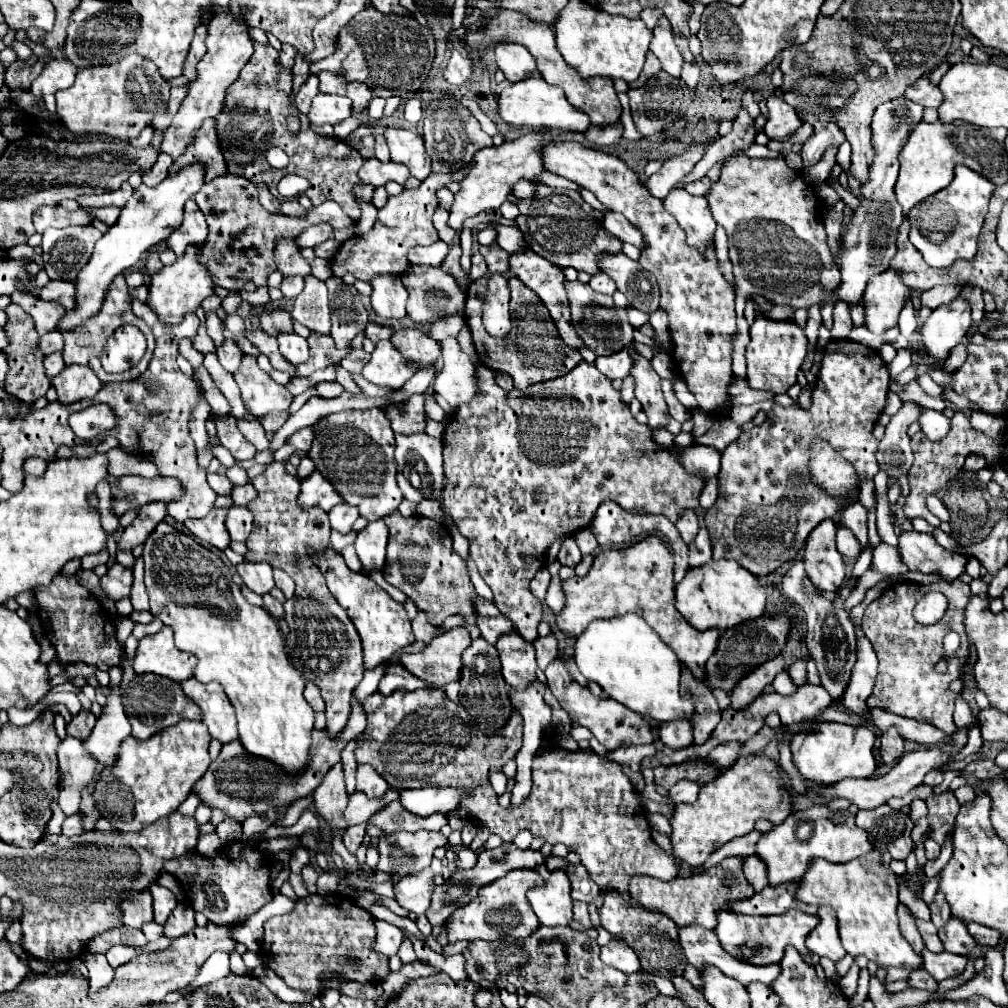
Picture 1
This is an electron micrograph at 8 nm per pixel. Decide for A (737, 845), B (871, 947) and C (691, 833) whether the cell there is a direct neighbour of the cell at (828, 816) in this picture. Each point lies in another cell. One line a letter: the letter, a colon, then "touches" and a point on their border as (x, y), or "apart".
A: touches (756, 844)
B: touches (833, 862)
C: touches (784, 820)

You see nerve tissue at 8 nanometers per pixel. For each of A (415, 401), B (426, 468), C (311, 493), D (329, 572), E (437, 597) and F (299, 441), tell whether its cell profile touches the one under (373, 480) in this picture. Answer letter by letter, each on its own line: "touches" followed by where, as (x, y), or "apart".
A: touches (389, 422)
B: touches (396, 467)
C: touches (331, 483)
D: apart
E: touches (390, 514)
F: touches (313, 439)

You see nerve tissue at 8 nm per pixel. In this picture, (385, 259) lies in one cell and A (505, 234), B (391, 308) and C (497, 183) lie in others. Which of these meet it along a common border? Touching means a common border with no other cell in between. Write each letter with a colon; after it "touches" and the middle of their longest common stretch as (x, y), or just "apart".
A: apart
B: touches (382, 274)
C: touches (466, 174)

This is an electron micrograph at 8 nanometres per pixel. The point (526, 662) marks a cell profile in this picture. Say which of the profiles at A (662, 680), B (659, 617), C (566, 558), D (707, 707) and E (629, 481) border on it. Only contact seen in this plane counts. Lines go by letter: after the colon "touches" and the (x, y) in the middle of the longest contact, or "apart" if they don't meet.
A: apart
B: apart
C: apart
D: apart
E: touches (523, 637)

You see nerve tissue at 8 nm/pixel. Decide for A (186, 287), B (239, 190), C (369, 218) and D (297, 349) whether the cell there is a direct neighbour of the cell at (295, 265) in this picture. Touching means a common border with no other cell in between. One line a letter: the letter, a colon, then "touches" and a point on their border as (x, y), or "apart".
A: apart
B: touches (275, 249)
C: apart
D: apart

